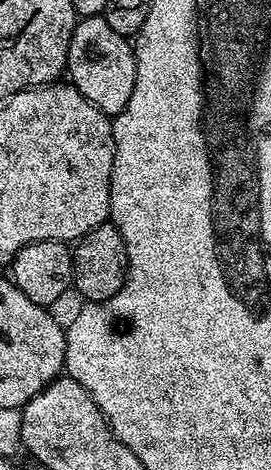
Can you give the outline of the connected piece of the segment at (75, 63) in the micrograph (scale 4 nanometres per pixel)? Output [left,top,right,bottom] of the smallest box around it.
[66,17,136,116]

